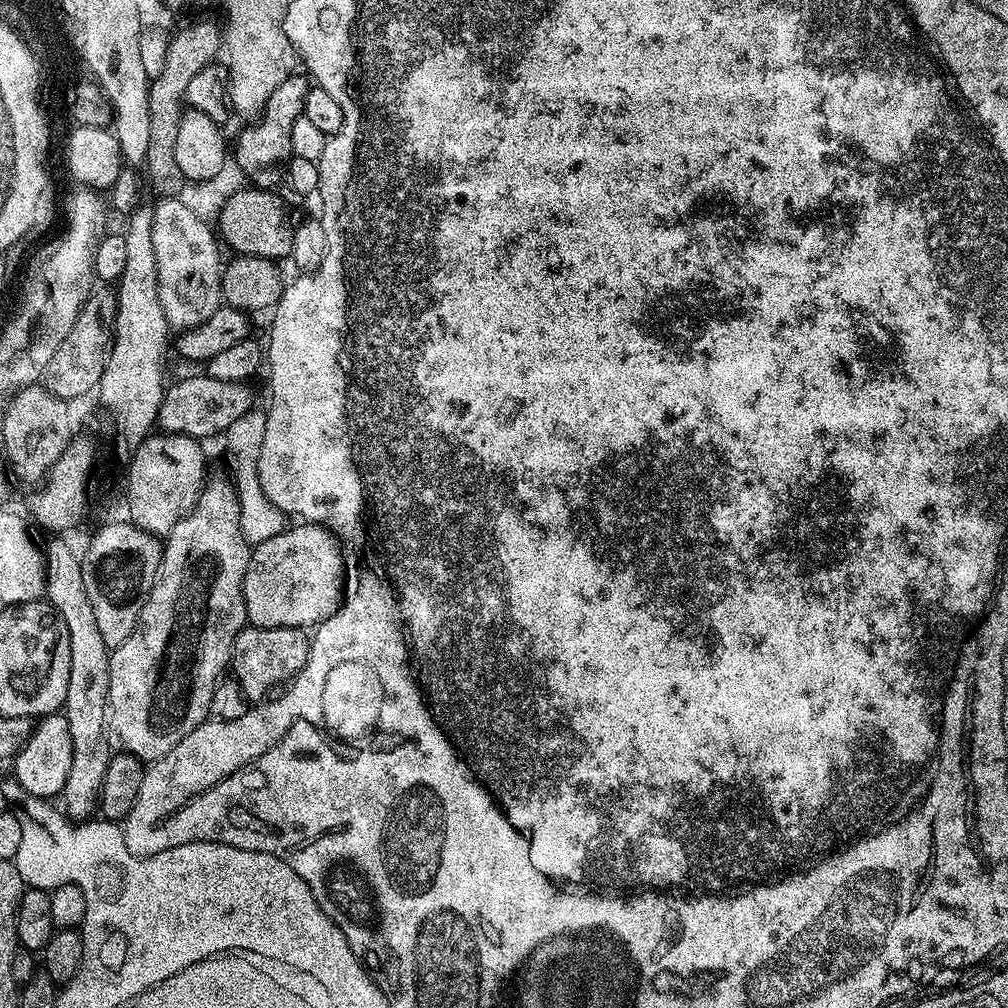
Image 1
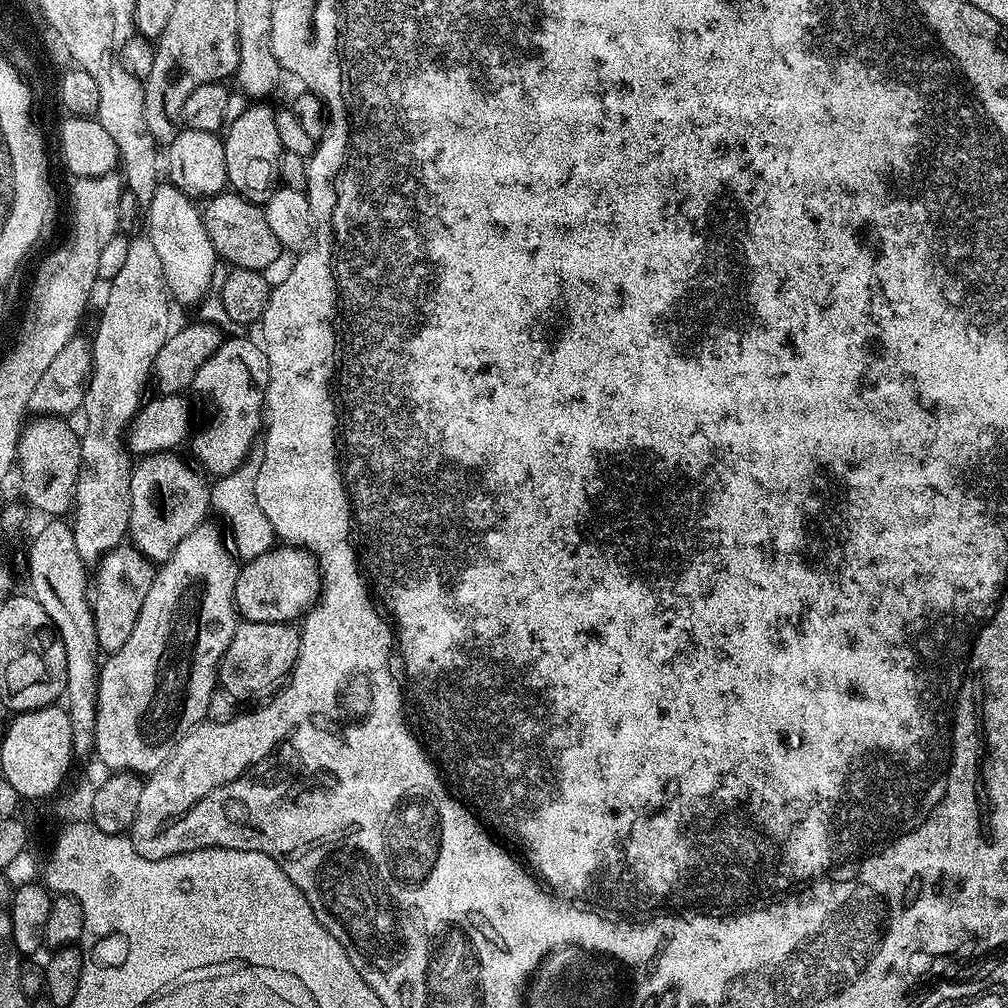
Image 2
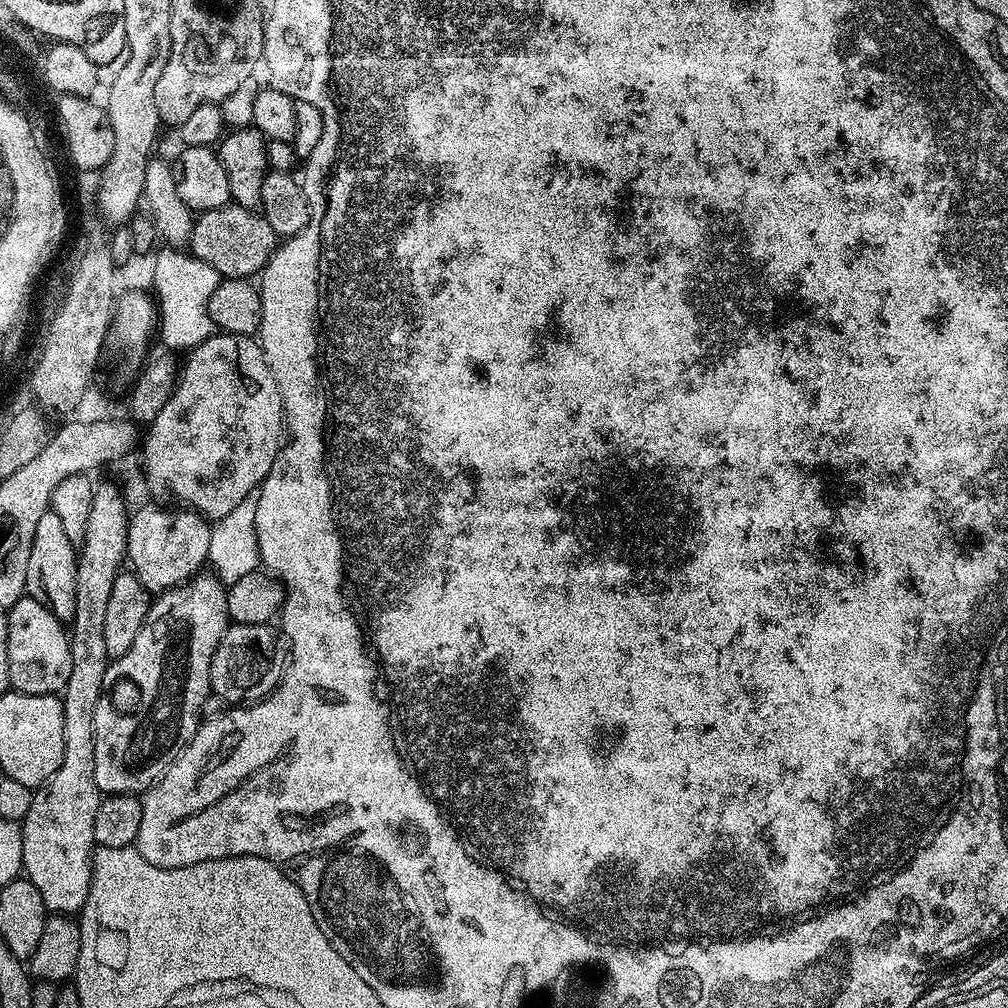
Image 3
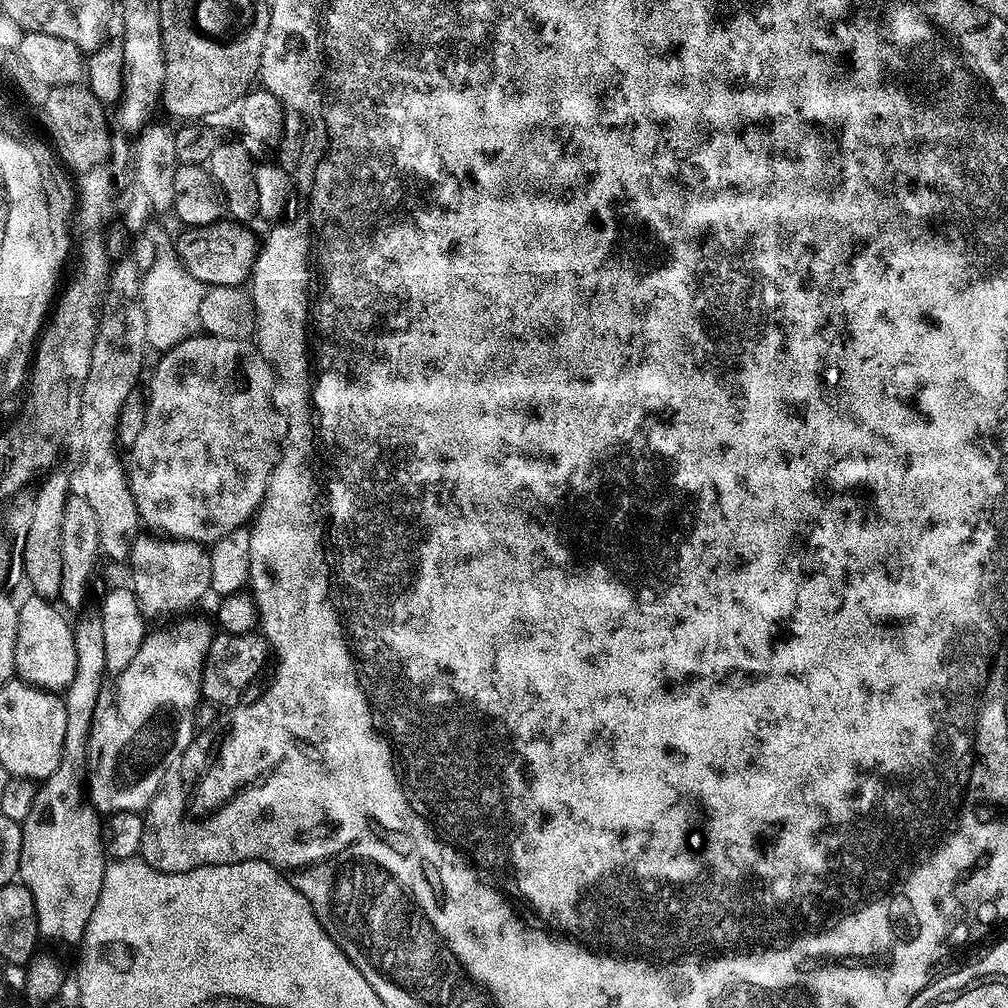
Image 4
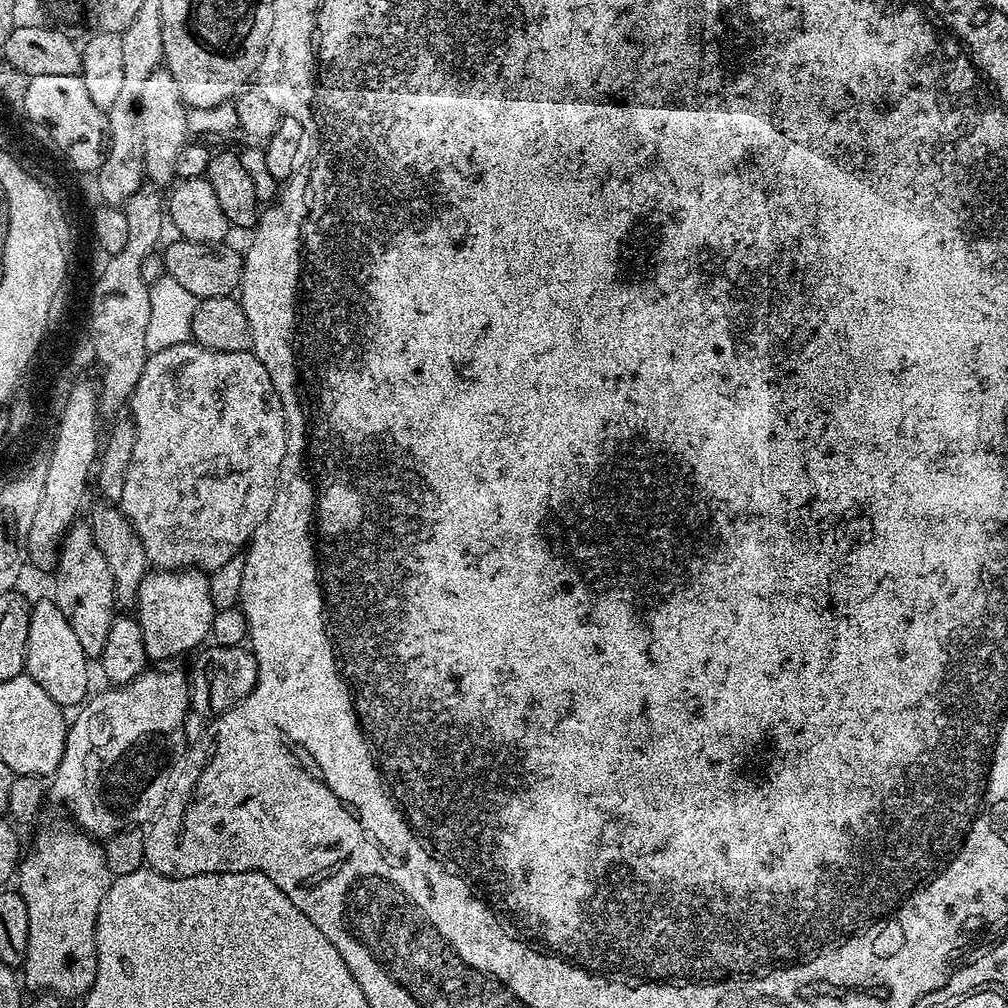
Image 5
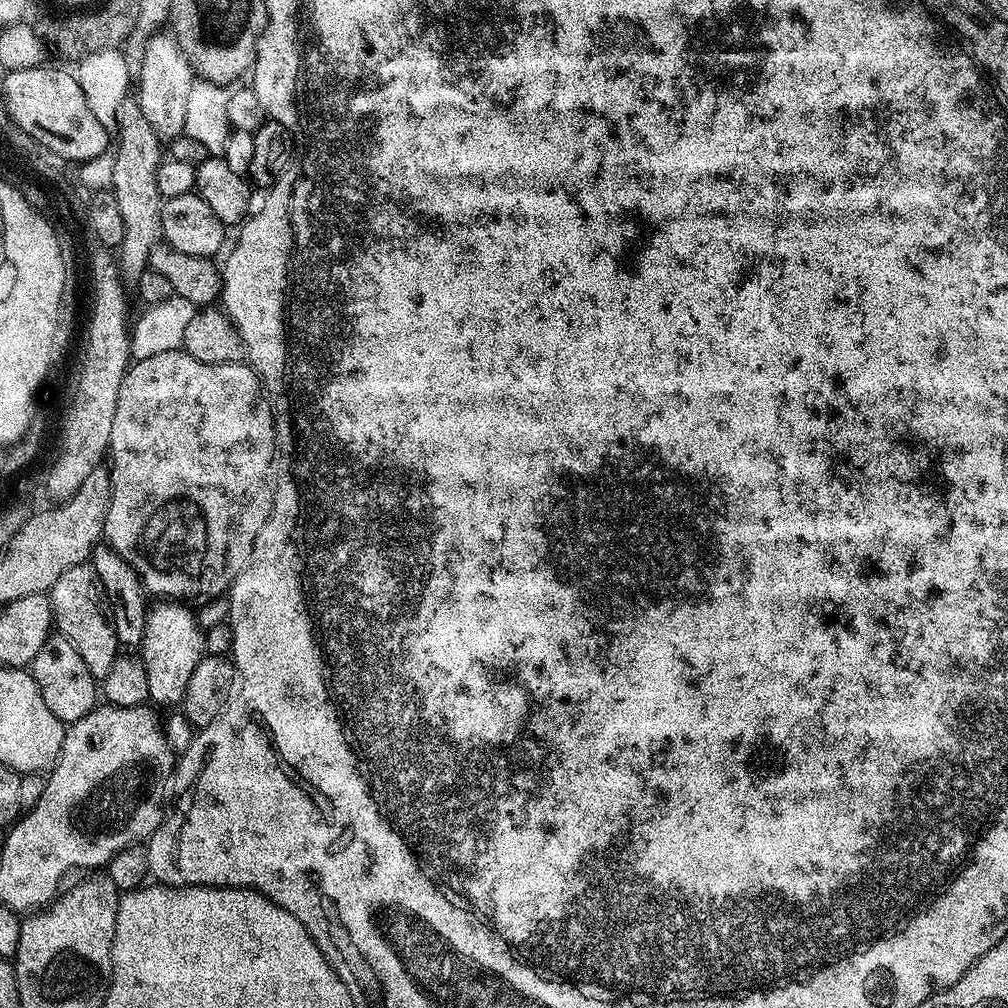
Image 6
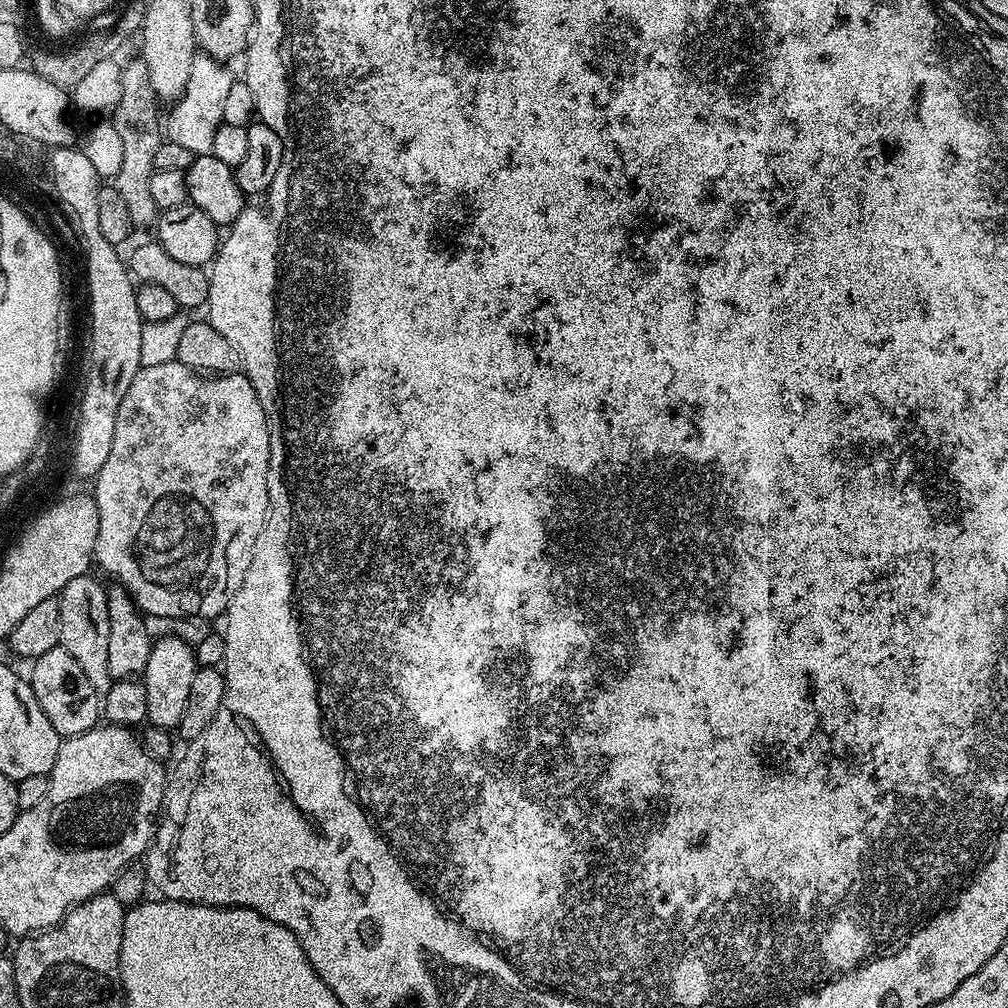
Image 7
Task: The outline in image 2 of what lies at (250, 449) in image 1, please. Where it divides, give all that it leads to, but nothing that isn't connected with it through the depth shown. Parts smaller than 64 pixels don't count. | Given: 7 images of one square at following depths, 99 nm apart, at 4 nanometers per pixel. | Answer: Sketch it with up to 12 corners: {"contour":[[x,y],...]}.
{"contour":[[253,448],[242,466],[217,479],[210,504],[247,562],[274,547],[254,486],[264,457]]}

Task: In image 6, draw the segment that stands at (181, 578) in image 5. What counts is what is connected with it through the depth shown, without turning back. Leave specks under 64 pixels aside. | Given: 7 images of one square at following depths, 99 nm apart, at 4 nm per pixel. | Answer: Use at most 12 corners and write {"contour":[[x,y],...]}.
{"contour":[[184,602],[148,609],[138,655],[153,705],[179,705],[206,654]]}

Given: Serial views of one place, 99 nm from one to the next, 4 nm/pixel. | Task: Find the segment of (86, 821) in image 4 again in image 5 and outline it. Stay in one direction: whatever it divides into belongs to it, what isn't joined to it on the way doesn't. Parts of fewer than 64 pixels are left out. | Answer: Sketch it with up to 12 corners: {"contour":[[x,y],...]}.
{"contour":[[48,824],[18,865],[30,914],[22,980],[87,996],[103,843]]}

